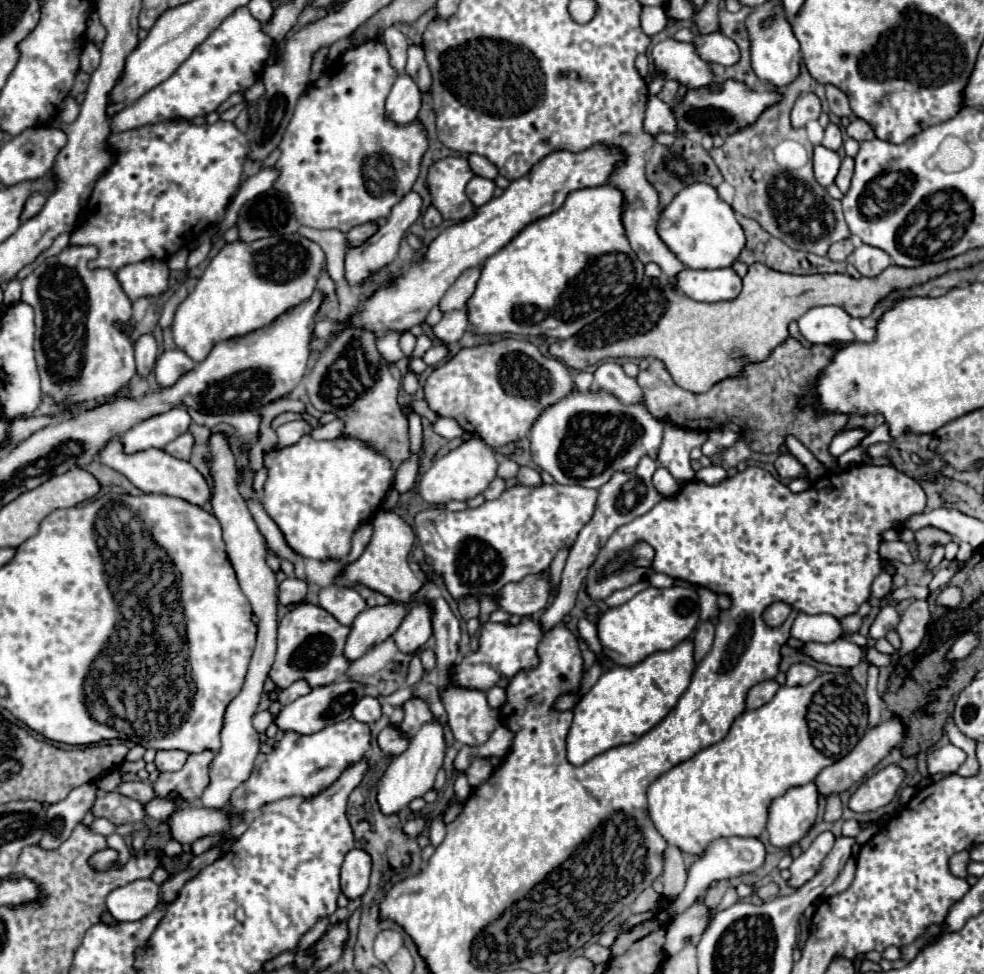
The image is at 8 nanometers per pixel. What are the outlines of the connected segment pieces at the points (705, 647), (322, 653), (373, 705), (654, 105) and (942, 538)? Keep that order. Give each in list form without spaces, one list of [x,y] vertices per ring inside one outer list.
[[[710,620],[700,622],[696,628],[696,634],[694,634],[694,658],[696,658],[696,662],[700,662],[706,656],[706,652],[712,648],[712,642],[714,642],[714,624]]]
[[[298,604],[278,622],[278,650],[270,668],[270,678],[278,688],[288,688],[296,680],[306,680],[310,688],[332,684],[340,678],[350,662],[344,658],[342,648],[350,634],[348,626],[342,626],[332,614],[316,604]]]
[[[366,696],[366,698],[362,698],[362,700],[354,706],[352,716],[354,716],[356,720],[360,720],[360,722],[372,724],[372,722],[376,722],[376,720],[382,716],[382,704],[380,704],[378,698]]]
[[[650,96],[646,106],[644,130],[652,136],[660,132],[676,132],[676,116],[672,116],[672,106],[656,96]]]
[[[922,528],[916,532],[916,542],[918,542],[918,554],[920,554],[920,562],[928,564],[930,556],[932,556],[932,548],[942,544],[946,546],[948,542],[952,542],[952,536],[948,532],[942,532],[938,528]]]

